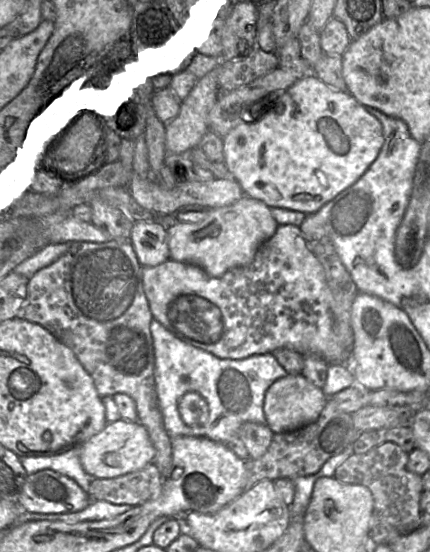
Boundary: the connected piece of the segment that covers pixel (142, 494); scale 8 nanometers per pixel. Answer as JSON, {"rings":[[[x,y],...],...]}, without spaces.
{"rings":[[[154,463],[115,478],[93,479],[88,494],[92,500],[137,506],[157,499],[163,479]]]}

